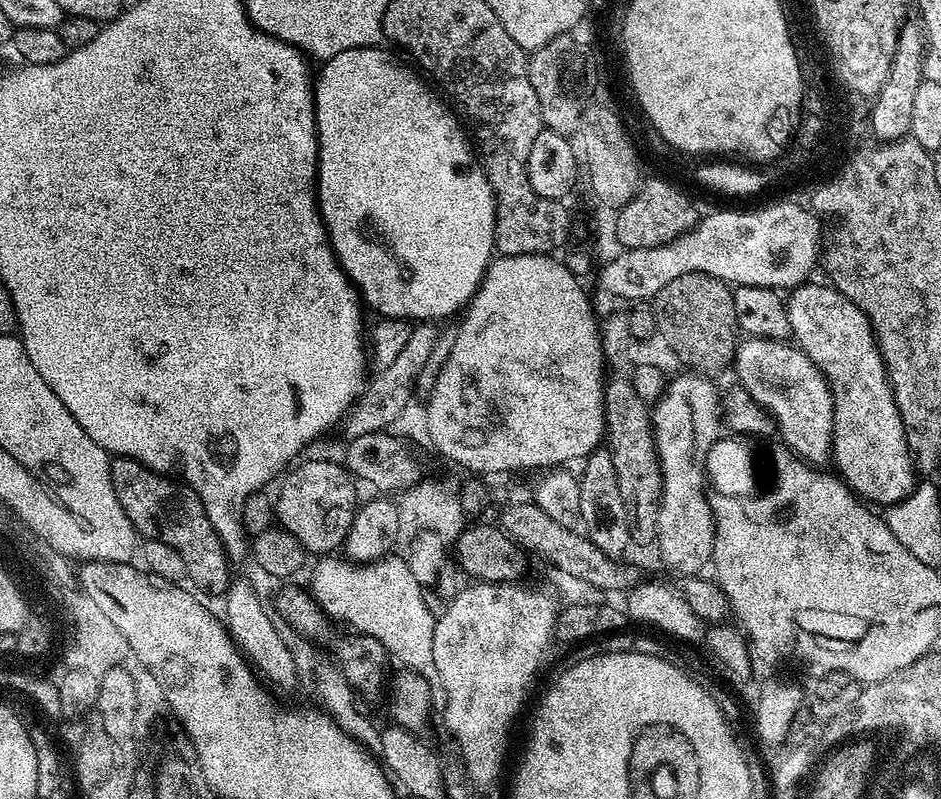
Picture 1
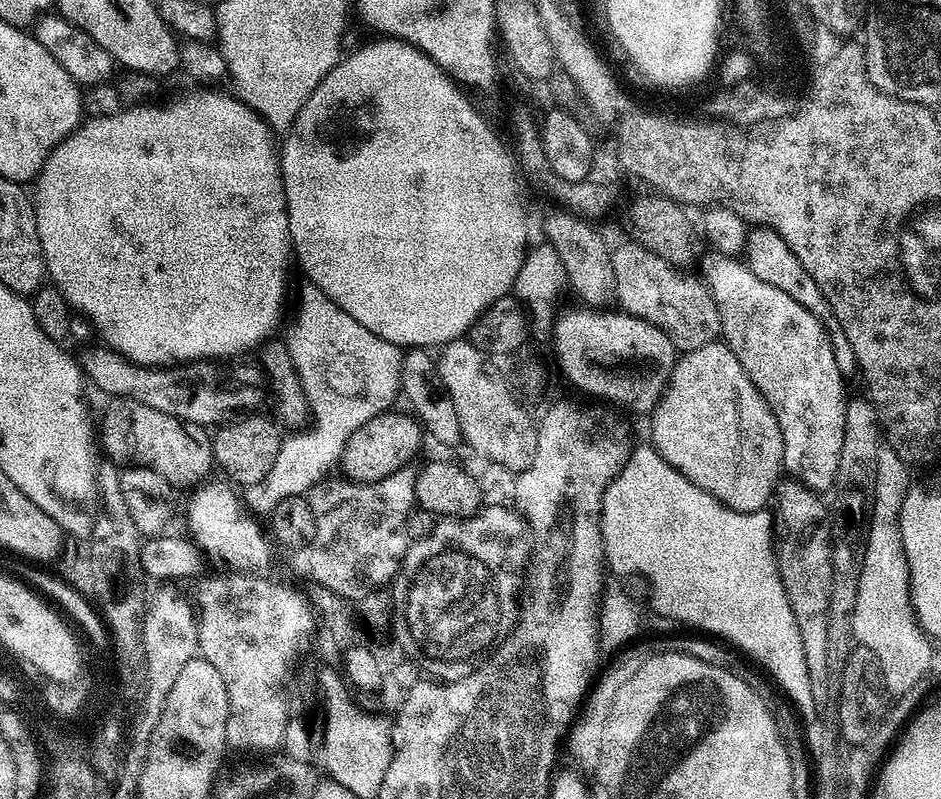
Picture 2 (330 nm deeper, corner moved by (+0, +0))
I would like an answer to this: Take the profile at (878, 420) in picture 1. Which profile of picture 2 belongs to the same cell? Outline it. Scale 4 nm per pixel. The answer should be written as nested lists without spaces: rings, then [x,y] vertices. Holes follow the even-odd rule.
[[[753,227],[749,231],[748,241],[744,244],[742,256],[749,270],[758,274],[758,278],[762,278],[762,282],[770,282],[770,286],[778,286],[778,290],[790,294],[790,298],[794,298],[794,302],[798,302],[798,306],[806,306],[806,310],[810,310],[810,314],[814,314],[824,323],[824,329],[828,331],[828,337],[834,350],[834,362],[838,362],[838,370],[845,374],[855,373],[857,367],[854,346],[850,346],[838,318],[832,316],[832,311],[822,290],[818,290],[818,282],[814,282],[814,278],[810,278],[810,274],[806,274],[806,266],[802,266],[802,262],[798,262],[798,258],[794,258],[794,250],[790,250],[790,246],[786,246],[786,242],[782,242],[779,234],[773,228]]]

